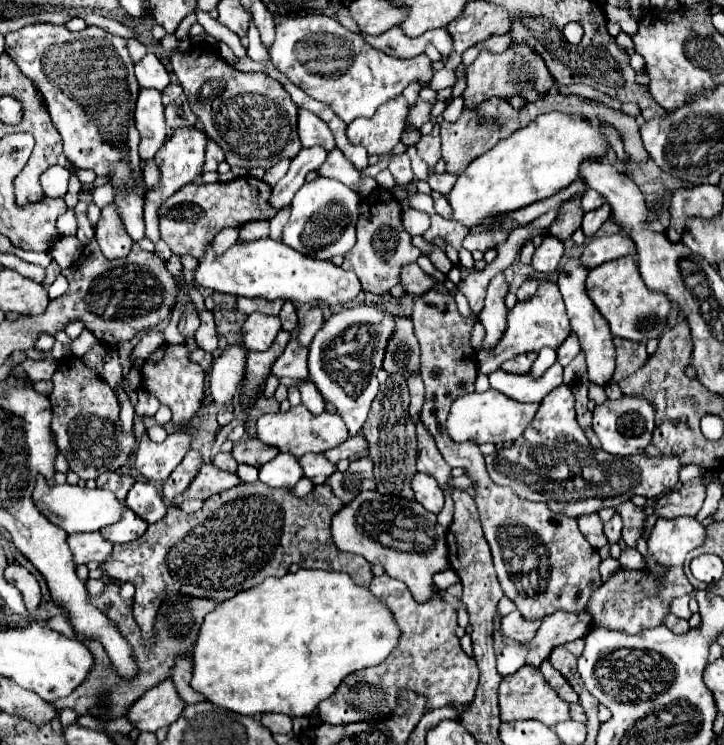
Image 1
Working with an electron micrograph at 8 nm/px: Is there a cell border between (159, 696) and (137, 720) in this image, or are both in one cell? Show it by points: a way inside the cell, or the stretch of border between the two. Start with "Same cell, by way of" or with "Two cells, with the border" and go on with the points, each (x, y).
Same cell, by way of (138, 713)

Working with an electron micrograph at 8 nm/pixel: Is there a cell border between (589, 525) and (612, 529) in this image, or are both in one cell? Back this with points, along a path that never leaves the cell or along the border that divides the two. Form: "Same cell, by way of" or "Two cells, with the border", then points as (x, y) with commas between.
Two cells, with the border (604, 521), (603, 532), (604, 535), (607, 537), (609, 544)

